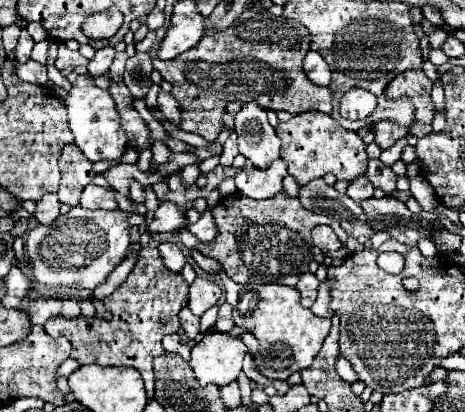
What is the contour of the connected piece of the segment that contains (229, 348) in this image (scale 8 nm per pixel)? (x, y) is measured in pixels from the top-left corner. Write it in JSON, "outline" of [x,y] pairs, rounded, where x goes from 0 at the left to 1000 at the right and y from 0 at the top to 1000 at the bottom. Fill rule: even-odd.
{"outline":[[[460,803],[413,842],[409,891],[434,939],[447,930],[482,939],[512,920],[529,857],[516,818]]]}

